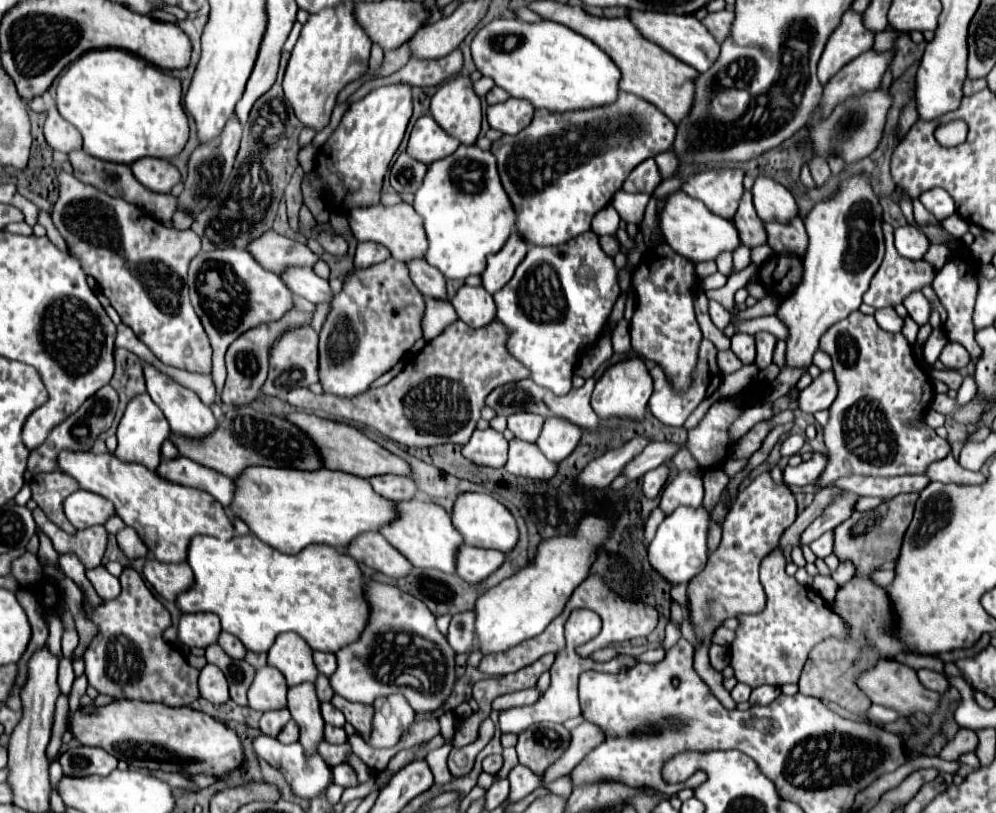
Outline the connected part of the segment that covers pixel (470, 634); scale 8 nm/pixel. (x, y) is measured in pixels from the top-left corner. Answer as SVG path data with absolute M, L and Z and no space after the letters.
M474 611L456 613L450 621L446 639L456 653L466 653L474 641Z

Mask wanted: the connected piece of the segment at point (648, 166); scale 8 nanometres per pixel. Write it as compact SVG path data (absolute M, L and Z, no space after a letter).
M648 159L644 163L640 163L630 175L628 175L628 181L624 181L622 189L628 191L628 193L652 193L654 187L660 183L662 175L660 175L660 169L656 165L654 159Z

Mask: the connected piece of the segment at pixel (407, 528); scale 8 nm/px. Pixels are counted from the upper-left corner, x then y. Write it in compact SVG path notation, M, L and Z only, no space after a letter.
M404 501L400 505L400 517L384 527L380 533L392 543L414 567L420 569L440 569L442 573L456 575L456 551L464 545L464 537L454 529L450 515L436 503L422 503L422 501Z

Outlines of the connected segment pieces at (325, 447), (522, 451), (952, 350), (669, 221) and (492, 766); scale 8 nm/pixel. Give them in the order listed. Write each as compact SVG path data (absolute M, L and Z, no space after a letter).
M292 413L286 417L288 421L292 421L296 427L300 427L302 431L306 431L312 441L316 443L322 459L324 459L324 467L326 469L334 469L334 471L344 471L344 473L352 473L356 477L374 477L374 475L404 475L404 477L412 477L414 479L414 471L410 467L410 463L394 453L390 453L388 449L384 449L382 445L378 445L374 439L370 439L368 435L360 433L354 427L342 425L342 423L334 423L334 421L326 421L320 419L312 413Z
M522 439L510 441L508 461L504 469L512 475L532 477L532 479L550 479L556 473L556 463L548 461L534 443L526 443Z
M950 341L950 343L946 343L946 347L940 353L940 361L948 369L960 369L960 367L964 367L970 361L970 355L960 343Z
M676 191L668 197L660 213L660 229L664 231L664 239L670 243L670 247L694 263L714 261L720 253L724 251L732 253L742 245L732 221L710 213L702 201L692 199L682 191Z
M488 755L488 757L482 761L482 769L484 769L486 773L496 775L496 773L500 771L500 767L502 767L502 755Z

